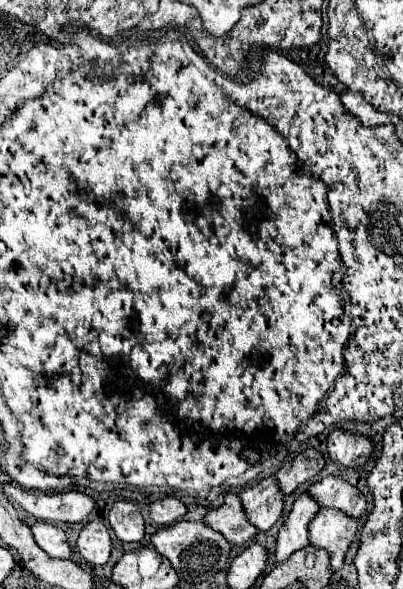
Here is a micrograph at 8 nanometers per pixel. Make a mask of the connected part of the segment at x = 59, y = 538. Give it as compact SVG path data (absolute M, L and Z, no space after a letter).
M35 523L31 527L35 543L49 555L49 557L57 557L57 559L69 559L71 557L71 549L67 545L67 537L65 533L51 525L51 523Z

